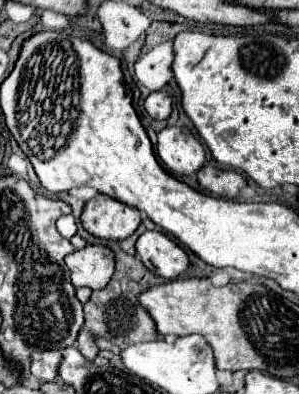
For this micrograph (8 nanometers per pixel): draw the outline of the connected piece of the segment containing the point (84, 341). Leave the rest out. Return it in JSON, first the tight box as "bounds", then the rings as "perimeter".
{"bounds":[78,331,98,361],"perimeter":[[[80,331],[80,335],[78,335],[78,349],[80,349],[80,353],[86,357],[86,359],[90,359],[90,361],[94,361],[94,357],[96,357],[96,353],[98,353],[98,347],[94,345],[94,341],[92,341],[92,333],[88,333],[88,331]]]}

